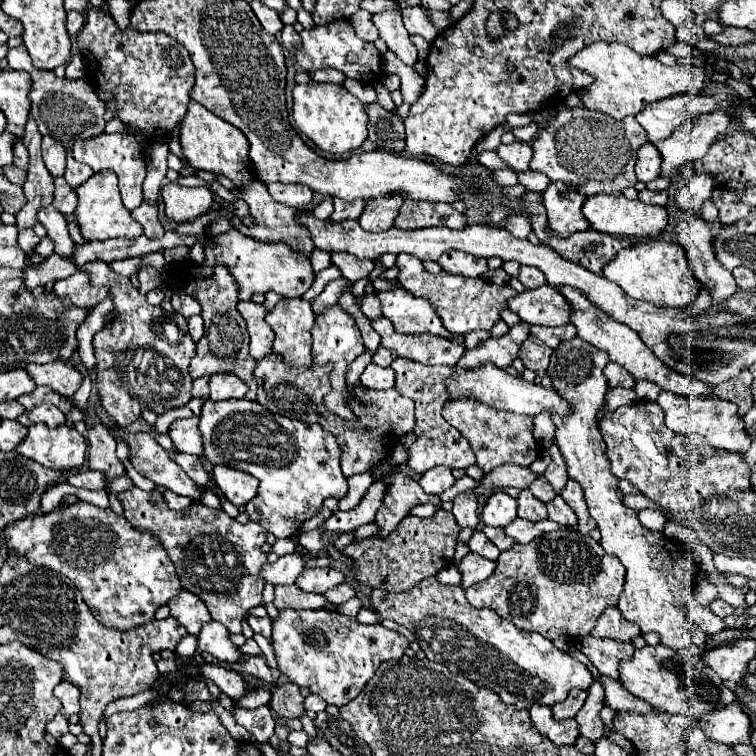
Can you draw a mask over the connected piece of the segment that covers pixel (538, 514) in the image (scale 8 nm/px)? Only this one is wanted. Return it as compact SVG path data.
M527 488L519 494L517 502L519 502L519 508L517 508L517 516L519 518L531 520L531 522L539 522L539 520L545 520L547 518L545 504L539 502Z

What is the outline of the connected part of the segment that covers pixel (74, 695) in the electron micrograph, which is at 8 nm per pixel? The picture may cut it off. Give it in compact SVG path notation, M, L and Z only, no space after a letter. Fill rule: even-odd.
M61 682L55 686L55 696L61 700L63 704L63 714L71 716L79 712L79 688L69 684L69 682Z

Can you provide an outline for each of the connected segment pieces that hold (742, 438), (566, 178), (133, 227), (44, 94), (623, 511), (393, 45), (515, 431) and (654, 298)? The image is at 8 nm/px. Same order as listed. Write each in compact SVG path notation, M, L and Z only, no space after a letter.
M661 392L657 398L657 404L665 412L665 424L673 432L679 434L699 434L705 438L705 442L717 450L727 450L727 452L737 452L745 454L751 446L749 436L745 434L745 424L737 418L737 406L727 400L719 400L715 394L701 396L701 398L685 398L685 396L675 396L671 392Z
M561 104L555 118L549 120L533 140L533 158L529 168L547 174L553 182L563 182L567 188L583 196L619 196L625 188L637 184L633 166L639 148L647 142L647 132L635 120L635 116L613 120L603 112L593 112L587 108L565 108Z
M97 172L93 174L85 184L81 184L77 190L77 208L75 208L75 222L81 230L81 236L85 240L107 240L107 238L137 238L143 234L143 228L131 218L131 212L125 210L119 188L117 188L117 176L115 172Z
M25 46L11 48L7 54L7 60L9 60L9 68L25 70L33 78L33 86L29 92L29 98L33 104L31 116L35 118L39 132L43 136L49 134L53 138L59 138L65 148L71 148L75 138L85 140L85 138L93 138L97 134L103 134L103 130L105 130L105 120L103 120L105 104L97 98L97 94L93 92L93 88L89 86L89 82L85 78L69 80L69 78L57 78L51 70L35 70Z
M581 338L561 342L553 350L547 374L551 376L555 390L571 404L569 416L553 416L553 422L557 426L555 444L559 444L559 452L567 462L567 476L575 480L585 492L589 514L601 532L601 546L609 554L617 556L625 566L625 588L617 604L621 616L637 624L641 628L641 634L659 634L661 644L673 650L689 648L691 644L701 648L705 644L705 634L699 628L691 626L685 608L685 588L695 586L695 574L699 574L697 564L689 558L689 554L687 560L683 560L683 552L679 550L679 546L667 540L663 532L649 530L639 522L637 510L623 504L619 480L609 470L605 442L595 422L595 414L607 394L607 378L603 374L607 362L607 354L595 350L593 346L587 346L587 342L583 342Z
M385 10L371 16L373 24L379 30L379 36L387 42L387 46L409 66L417 62L417 48L411 42L403 22L401 22L401 10Z
M451 400L443 408L443 418L469 440L471 450L477 458L477 466L483 470L483 474L491 472L493 468L497 468L501 464L529 466L541 454L541 446L533 438L533 418L531 416L499 412L495 408L479 404L475 400Z
M649 240L621 250L615 256L615 260L603 268L603 274L611 282L621 286L623 292L629 294L631 298L653 302L655 306L663 306L663 308L679 308L679 306L685 308L697 298L701 290L699 282L691 278L683 248L667 240Z

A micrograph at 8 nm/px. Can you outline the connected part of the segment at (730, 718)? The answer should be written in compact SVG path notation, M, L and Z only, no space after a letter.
M739 702L715 712L707 712L699 720L701 730L715 742L725 746L735 744L751 744L751 720L743 712Z

